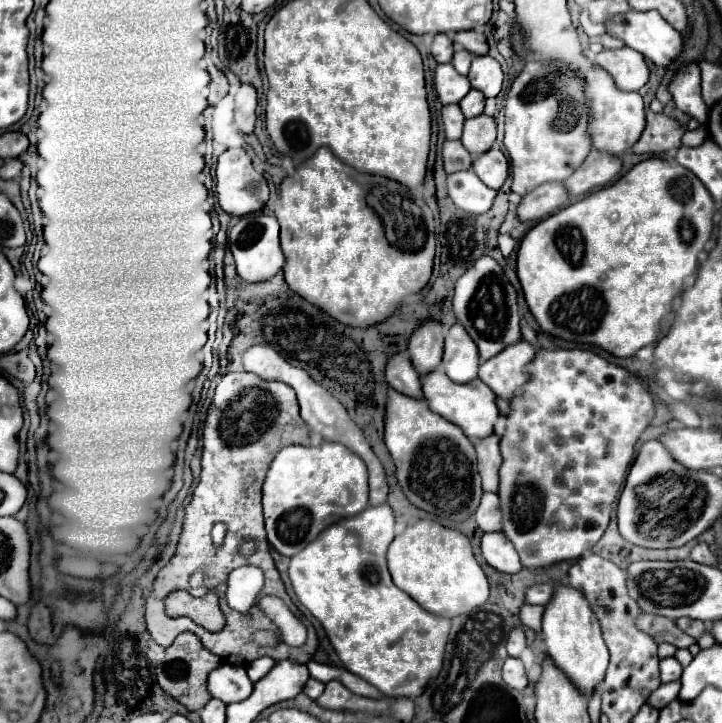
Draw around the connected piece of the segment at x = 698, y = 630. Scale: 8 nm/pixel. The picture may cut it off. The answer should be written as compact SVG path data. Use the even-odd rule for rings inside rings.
M676 619L676 625L678 625L684 633L692 635L694 639L698 639L698 637L704 633L704 623L702 623L702 621L696 621L696 619Z

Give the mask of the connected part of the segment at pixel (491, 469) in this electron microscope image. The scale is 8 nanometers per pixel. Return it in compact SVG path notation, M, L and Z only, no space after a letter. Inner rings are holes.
M498 435L474 443L478 455L478 469L482 475L482 487L488 493L498 493L498 467L502 465L502 453L498 449L498 443Z

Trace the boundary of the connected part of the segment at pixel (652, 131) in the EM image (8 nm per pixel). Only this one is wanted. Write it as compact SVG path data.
M646 113L646 129L638 143L632 147L634 153L666 153L680 147L682 135L688 131L676 117L664 113Z

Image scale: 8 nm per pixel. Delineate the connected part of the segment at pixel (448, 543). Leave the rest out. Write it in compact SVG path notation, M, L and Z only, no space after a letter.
M422 519L398 535L388 549L388 567L398 589L416 599L426 611L442 617L460 615L464 609L480 607L488 599L488 579L474 559L468 537L442 527L438 521Z

